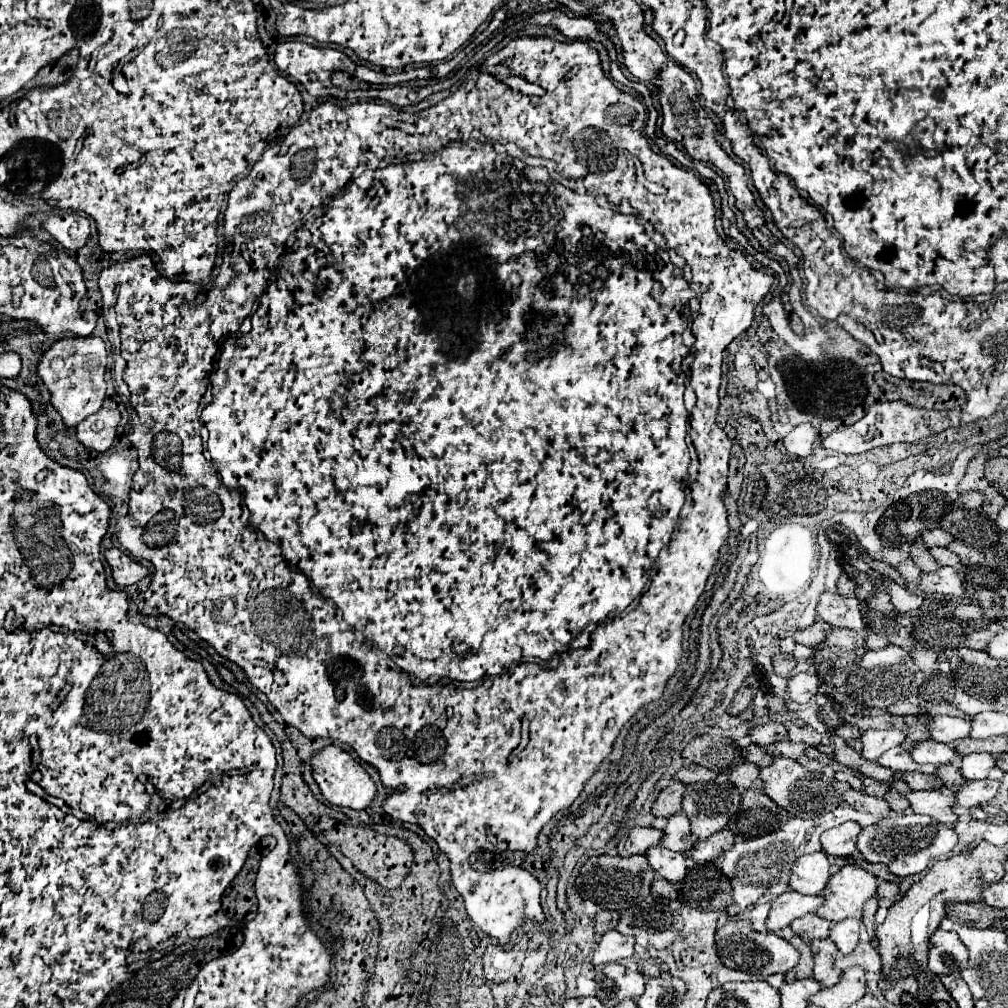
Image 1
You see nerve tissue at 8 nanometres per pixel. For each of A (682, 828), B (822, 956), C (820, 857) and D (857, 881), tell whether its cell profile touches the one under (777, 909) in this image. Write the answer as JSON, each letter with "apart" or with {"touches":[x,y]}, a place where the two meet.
{"A":"apart","B":"apart","C":{"touches":[805,894]},"D":{"touches":[822,904]}}

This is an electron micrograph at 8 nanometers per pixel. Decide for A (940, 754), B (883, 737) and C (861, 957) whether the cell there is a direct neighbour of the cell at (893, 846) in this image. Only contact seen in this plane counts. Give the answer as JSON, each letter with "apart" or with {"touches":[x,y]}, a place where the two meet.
{"A":"apart","B":"apart","C":"apart"}

